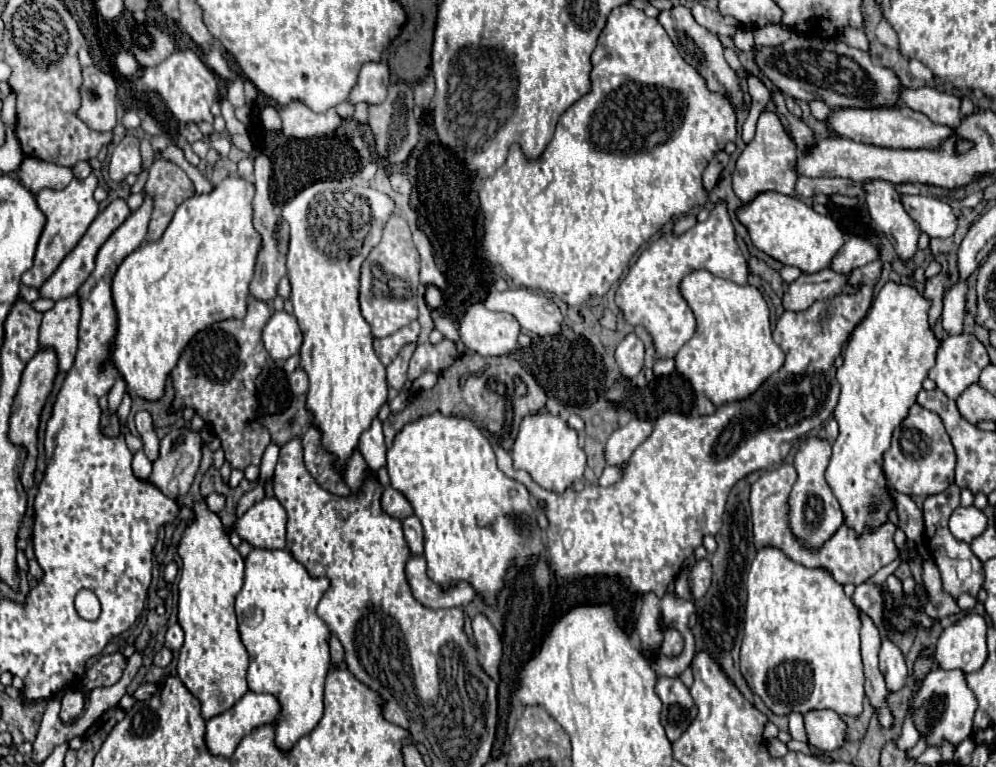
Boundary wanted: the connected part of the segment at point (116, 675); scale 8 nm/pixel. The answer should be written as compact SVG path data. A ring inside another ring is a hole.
M122 652L102 656L94 666L88 668L80 690L86 694L96 686L112 686L120 680L124 668L126 668L126 658L124 658Z

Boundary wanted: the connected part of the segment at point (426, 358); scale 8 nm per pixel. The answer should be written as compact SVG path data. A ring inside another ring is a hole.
M420 292L418 308L420 308L418 320L422 324L422 332L420 332L420 338L418 338L414 356L410 360L410 368L408 368L408 380L410 382L414 382L424 372L436 372L438 374L458 358L458 350L456 350L456 344L452 340L444 338L438 344L432 344L428 340L428 332L434 328L434 324L432 324L432 318L428 314L428 306L422 300L422 292Z

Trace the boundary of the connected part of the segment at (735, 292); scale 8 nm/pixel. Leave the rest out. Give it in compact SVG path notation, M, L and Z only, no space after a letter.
M696 270L688 274L680 284L682 296L686 298L688 306L696 316L696 332L694 336L682 346L676 354L675 368L692 384L692 388L704 394L716 408L728 402L740 402L750 398L772 374L776 374L784 366L786 354L782 348L772 340L768 306L754 286L738 286L726 278L718 278L708 270Z

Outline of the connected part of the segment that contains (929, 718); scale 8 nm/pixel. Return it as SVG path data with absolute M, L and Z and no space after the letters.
M960 670L928 672L922 686L910 700L912 722L914 722L916 730L926 740L926 746L936 746L936 748L942 748L944 742L948 742L956 748L960 742L970 738L976 706L978 706L978 702L974 698L972 690L966 686L966 676Z

